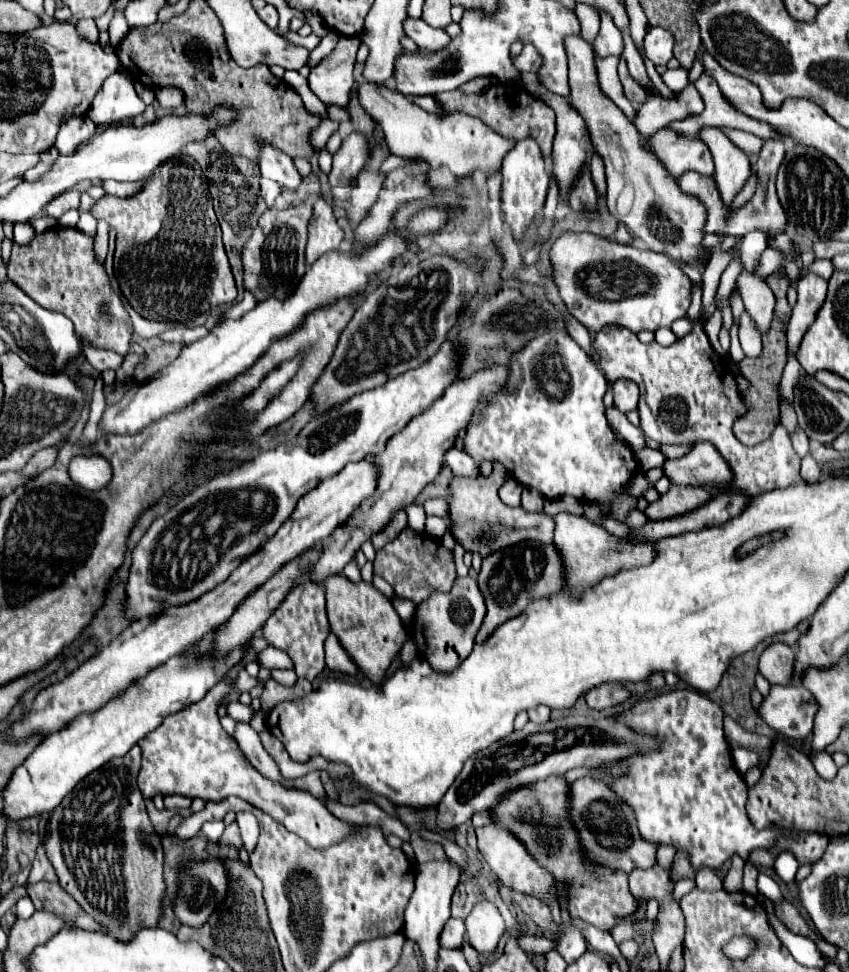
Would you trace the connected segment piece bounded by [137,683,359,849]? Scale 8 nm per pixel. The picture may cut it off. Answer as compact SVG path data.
M217 683L201 701L191 703L189 707L185 707L185 709L173 713L173 715L167 715L157 729L147 733L139 741L139 747L143 749L143 761L141 761L139 781L137 781L141 793L145 793L147 799L151 799L151 797L161 793L165 797L167 795L183 795L183 797L201 797L205 801L207 799L219 801L223 797L235 795L235 797L241 797L241 799L249 801L257 809L265 811L275 821L283 823L289 831L297 833L301 839L305 839L315 849L325 849L325 847L331 847L331 845L335 845L339 841L345 841L345 837L351 837L351 833L359 825L351 825L351 823L345 823L345 821L337 819L317 797L311 797L311 793L307 793L303 789L287 789L285 785L279 785L277 781L271 781L271 779L263 777L243 757L237 741L223 731L223 727L219 723L219 715L217 715L217 707L221 705L221 701L227 695L227 691L229 691L229 687L225 683Z

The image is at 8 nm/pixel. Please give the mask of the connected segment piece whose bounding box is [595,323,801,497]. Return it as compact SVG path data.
M695 323L693 331L675 341L671 347L661 347L659 343L641 343L637 339L637 333L629 331L629 329L623 329L621 325L605 325L599 333L597 333L597 339L595 339L595 349L599 353L599 361L601 361L601 367L607 375L607 379L611 381L617 381L617 379L631 379L635 381L640 389L640 398L638 402L638 413L640 418L640 428L643 429L643 433L661 443L661 445L695 445L699 441L709 441L713 443L719 453L729 461L731 469L733 469L733 491L745 491L749 493L751 497L753 495L761 495L761 493L767 493L771 489L783 489L783 487L789 487L797 481L799 477L799 465L801 465L801 459L799 455L795 453L793 445L791 445L791 439L785 431L783 425L777 425L773 435L755 445L755 447L743 447L741 441L737 441L737 437L733 435L731 431L731 425L733 421L745 413L745 405L741 401L741 395L739 395L739 389L735 385L735 379L731 377L731 373L725 371L723 367L723 361L721 357L717 357L717 353L713 351L713 347L709 345L709 339L703 331L703 327L699 323Z

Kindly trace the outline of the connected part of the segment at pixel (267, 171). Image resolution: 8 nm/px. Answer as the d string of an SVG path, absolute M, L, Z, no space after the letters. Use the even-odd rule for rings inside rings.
M271 145L261 147L259 169L265 179L273 179L281 187L287 187L291 191L297 191L297 187L303 183L303 175L297 171L293 159L287 157L287 153L273 149Z

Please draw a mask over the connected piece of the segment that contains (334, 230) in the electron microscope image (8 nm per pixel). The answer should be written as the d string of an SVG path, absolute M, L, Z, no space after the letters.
M319 197L315 201L315 213L309 223L309 243L307 243L307 263L315 263L317 257L339 249L343 241L343 231L331 211L331 205Z

